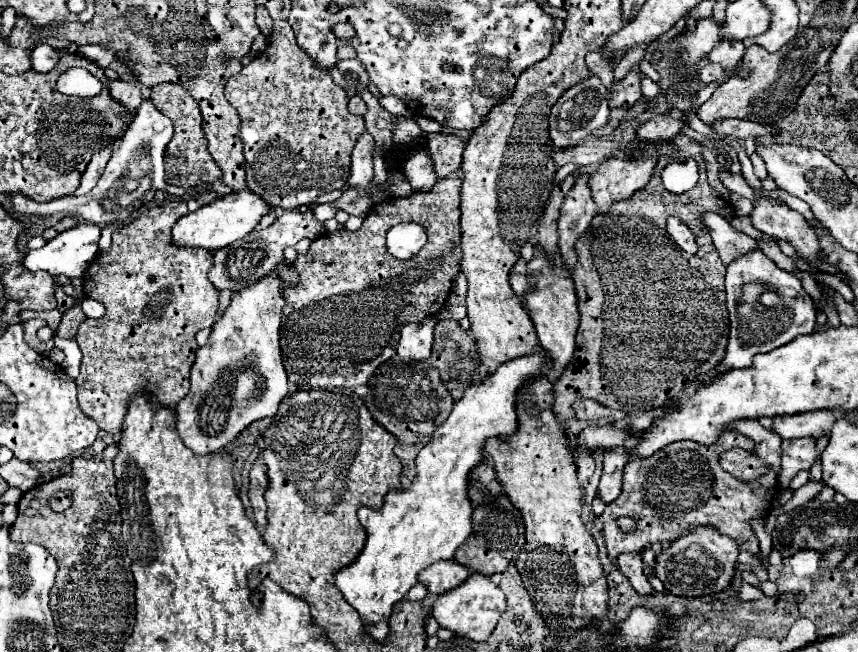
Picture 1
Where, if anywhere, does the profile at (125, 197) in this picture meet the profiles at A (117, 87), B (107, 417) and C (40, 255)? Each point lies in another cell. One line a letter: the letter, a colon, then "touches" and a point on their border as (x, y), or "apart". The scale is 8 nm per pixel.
A: touches (138, 107)
B: touches (178, 197)
C: touches (92, 223)

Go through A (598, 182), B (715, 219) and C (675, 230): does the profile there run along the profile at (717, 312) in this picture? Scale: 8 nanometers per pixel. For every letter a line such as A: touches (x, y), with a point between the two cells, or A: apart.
A: touches (634, 193)
B: touches (711, 236)
C: touches (672, 237)

